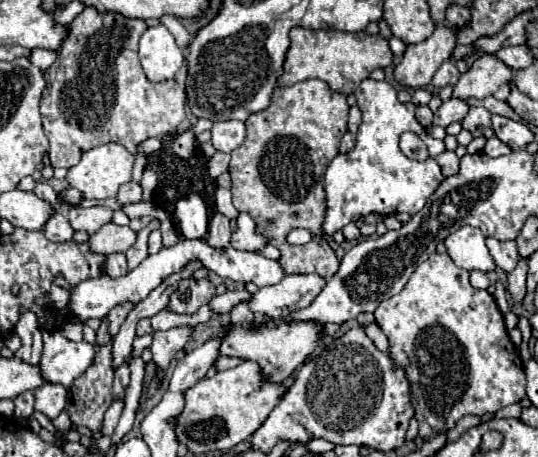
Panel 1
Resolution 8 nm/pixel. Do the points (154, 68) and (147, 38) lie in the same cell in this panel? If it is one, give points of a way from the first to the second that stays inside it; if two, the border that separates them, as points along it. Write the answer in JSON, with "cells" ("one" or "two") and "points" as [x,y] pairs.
{"cells":"one","points":[[150,49]]}

